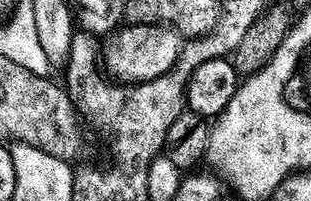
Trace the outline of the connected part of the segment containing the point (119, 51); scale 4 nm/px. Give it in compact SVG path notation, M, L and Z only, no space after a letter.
M123 26L116 33L103 38L100 45L100 59L102 67L107 76L119 84L136 85L140 83L150 83L162 76L172 74L173 64L179 63L185 74L191 74L204 65L203 61L198 61L198 45L190 45L185 38L178 38L170 41L169 32L160 26Z

